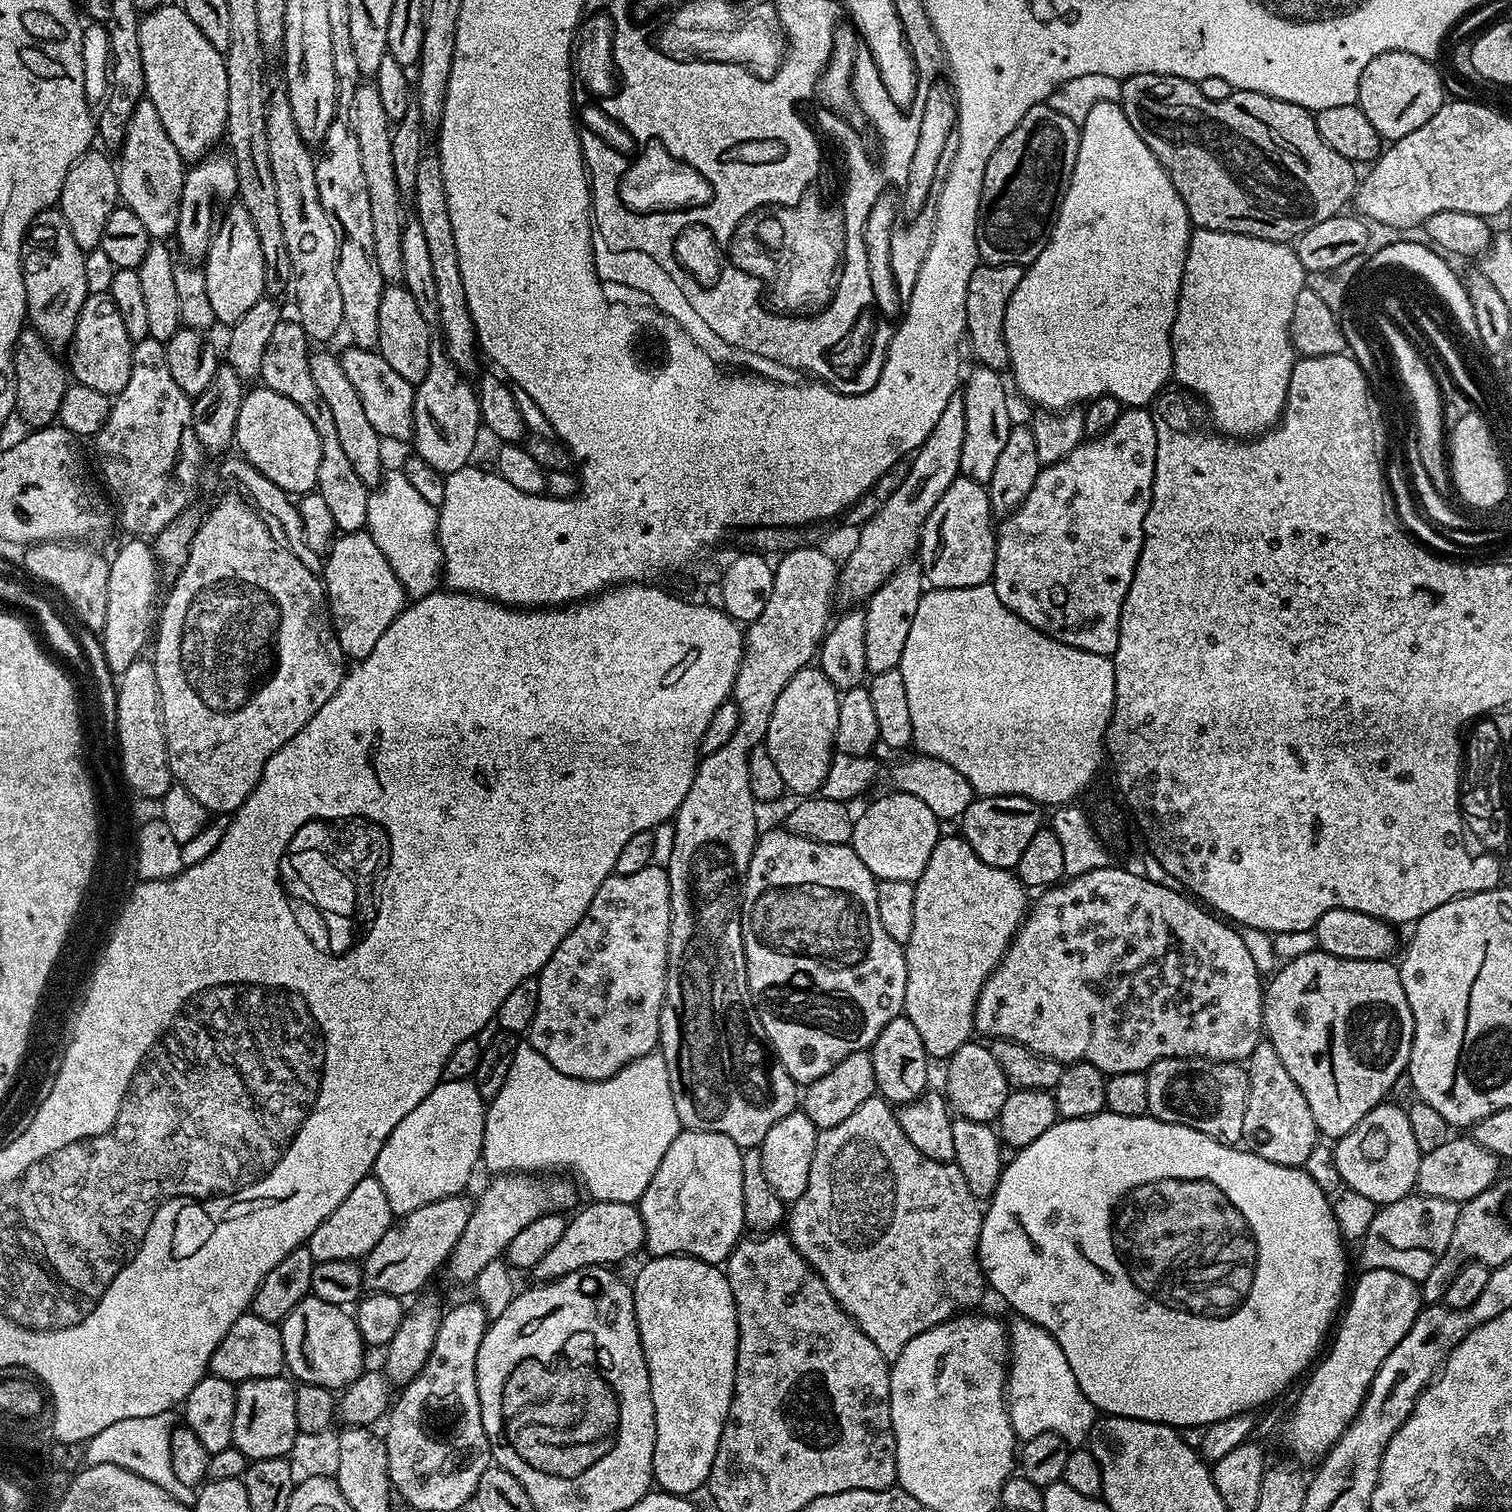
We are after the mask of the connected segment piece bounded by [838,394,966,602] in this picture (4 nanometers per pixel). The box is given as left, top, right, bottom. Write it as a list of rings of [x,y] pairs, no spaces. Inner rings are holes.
[[[957,394],[946,402],[946,406],[942,409],[942,415],[938,417],[938,423],[934,425],[934,430],[930,430],[926,442],[922,442],[922,446],[917,448],[911,457],[909,473],[906,474],[906,478],[903,479],[898,490],[895,490],[894,494],[882,503],[882,508],[873,517],[859,525],[860,541],[855,546],[850,558],[846,558],[842,563],[838,572],[839,599],[841,596],[844,600],[867,601],[868,597],[874,595],[878,590],[878,586],[882,586],[882,582],[911,557],[908,555],[911,552],[913,555],[917,551],[920,542],[920,528],[924,524],[924,519],[928,517],[930,510],[934,510],[938,498],[942,498],[942,494],[956,481],[957,476],[961,475],[962,442],[965,438],[966,406],[963,395]]]

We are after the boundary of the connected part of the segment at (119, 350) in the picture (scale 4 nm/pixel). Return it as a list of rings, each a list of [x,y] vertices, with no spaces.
[[[106,292],[89,294],[78,314],[78,322],[70,345],[72,353],[66,356],[67,363],[70,365],[71,379],[82,386],[90,386],[90,390],[98,390],[98,394],[106,394],[109,398],[115,398],[119,392],[126,390],[126,382],[130,382],[133,343],[130,334],[126,334],[122,314],[118,314],[118,306],[114,306],[111,296]]]

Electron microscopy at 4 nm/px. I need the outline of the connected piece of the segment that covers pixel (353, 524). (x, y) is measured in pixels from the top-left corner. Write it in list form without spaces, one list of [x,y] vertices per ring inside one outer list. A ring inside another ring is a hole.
[[[282,318],[270,333],[270,342],[266,342],[266,354],[262,354],[259,379],[263,387],[282,394],[282,398],[290,398],[290,402],[294,402],[294,406],[298,406],[302,414],[310,418],[314,430],[318,430],[318,438],[322,442],[322,462],[318,462],[318,482],[315,491],[322,494],[341,533],[358,532],[367,522],[367,500],[370,489],[362,482],[362,478],[358,478],[358,474],[354,474],[346,453],[338,443],[338,430],[334,430],[334,418],[330,414],[330,406],[322,402],[322,394],[318,394],[318,385],[310,375],[309,355],[310,341],[299,319]]]

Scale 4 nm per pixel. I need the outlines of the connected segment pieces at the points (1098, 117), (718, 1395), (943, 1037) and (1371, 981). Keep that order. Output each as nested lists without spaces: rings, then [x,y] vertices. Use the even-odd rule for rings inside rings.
[[[1115,100],[1098,102],[1090,114],[1086,116],[1086,120],[1080,128],[1080,145],[1078,146],[1078,158],[1076,165],[1072,171],[1072,177],[1068,183],[1068,189],[1064,191],[1064,197],[1060,203],[1060,211],[1056,213],[1056,223],[1052,226],[1052,233],[1048,239],[1048,244],[1042,250],[1042,254],[1038,254],[1038,258],[1034,263],[1024,268],[1024,277],[1022,282],[1018,282],[1018,290],[1014,290],[1014,294],[1010,294],[1010,302],[1006,306],[1006,314],[1004,315],[1004,337],[1006,338],[1006,346],[1008,347],[1008,368],[1012,372],[1012,380],[1016,383],[1016,388],[1028,400],[1036,403],[1035,407],[1040,410],[1063,410],[1073,406],[1083,405],[1090,400],[1097,400],[1100,396],[1113,396],[1120,400],[1121,405],[1129,408],[1143,408],[1151,405],[1153,400],[1163,391],[1165,391],[1167,380],[1173,379],[1172,375],[1172,327],[1174,326],[1174,318],[1178,310],[1178,298],[1180,297],[1180,287],[1182,286],[1182,274],[1186,266],[1186,254],[1188,253],[1188,243],[1192,237],[1194,225],[1186,210],[1186,202],[1182,202],[1182,198],[1178,198],[1178,190],[1174,190],[1174,182],[1170,182],[1170,178],[1166,174],[1166,170],[1162,166],[1162,162],[1158,162],[1158,158],[1150,150],[1150,146],[1146,146],[1146,142],[1142,142],[1142,138],[1138,138],[1138,130],[1134,130],[1134,126],[1130,126],[1130,122],[1126,118],[1126,114],[1120,109],[1119,103]]]
[[[652,1256],[640,1268],[636,1276],[636,1284],[631,1285],[632,1297],[636,1303],[636,1321],[638,1334],[642,1342],[642,1350],[648,1367],[650,1378],[650,1394],[654,1402],[654,1418],[656,1419],[656,1441],[654,1442],[654,1458],[652,1459],[652,1479],[655,1487],[661,1492],[669,1492],[676,1496],[691,1497],[705,1487],[708,1475],[714,1462],[714,1454],[718,1454],[718,1442],[722,1438],[722,1430],[728,1422],[728,1411],[732,1405],[732,1391],[736,1377],[736,1347],[738,1346],[738,1322],[734,1294],[730,1290],[727,1275],[717,1265],[695,1260],[692,1256]]]
[[[956,834],[956,836],[941,835],[940,841],[934,846],[934,854],[930,854],[930,862],[926,862],[926,870],[922,870],[922,874],[914,883],[916,886],[914,890],[914,930],[910,930],[910,938],[908,943],[904,945],[904,957],[906,958],[908,973],[906,974],[906,998],[904,999],[903,1015],[908,1016],[910,1022],[914,1022],[918,1035],[922,1037],[922,1046],[926,1046],[929,1057],[933,1061],[944,1062],[949,1056],[956,1053],[958,1046],[969,1043],[973,1039],[976,1027],[976,1003],[980,997],[980,991],[990,978],[992,971],[1000,965],[1000,959],[1004,956],[1008,945],[1012,943],[1013,936],[1023,924],[1030,907],[1030,896],[1024,885],[1020,883],[1019,878],[1016,877],[1015,871],[990,866],[986,862],[982,862],[982,858],[978,858],[978,854],[974,854],[972,847],[964,841],[963,835],[960,834]]]
[[[1319,950],[1311,951],[1294,957],[1285,968],[1283,965],[1267,981],[1264,988],[1264,1026],[1262,1032],[1267,1040],[1272,1043],[1274,1050],[1278,1050],[1278,1058],[1282,1058],[1282,1066],[1286,1066],[1290,1078],[1294,1078],[1298,1090],[1302,1090],[1306,1103],[1310,1105],[1310,1114],[1314,1114],[1317,1133],[1321,1137],[1339,1138],[1350,1134],[1350,1130],[1354,1130],[1354,1126],[1358,1126],[1358,1122],[1362,1122],[1362,1118],[1366,1118],[1366,1114],[1370,1114],[1370,1110],[1374,1110],[1374,1106],[1385,1103],[1387,1096],[1384,1095],[1395,1086],[1399,1076],[1405,1075],[1412,1049],[1412,1039],[1414,1038],[1414,1018],[1410,1010],[1410,1002],[1406,1002],[1406,990],[1402,990],[1400,969],[1391,959],[1347,960]]]

